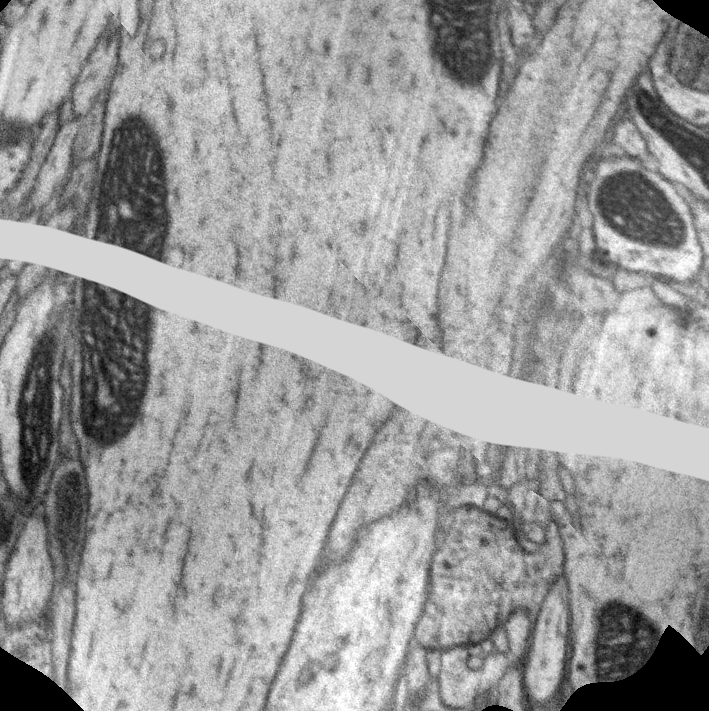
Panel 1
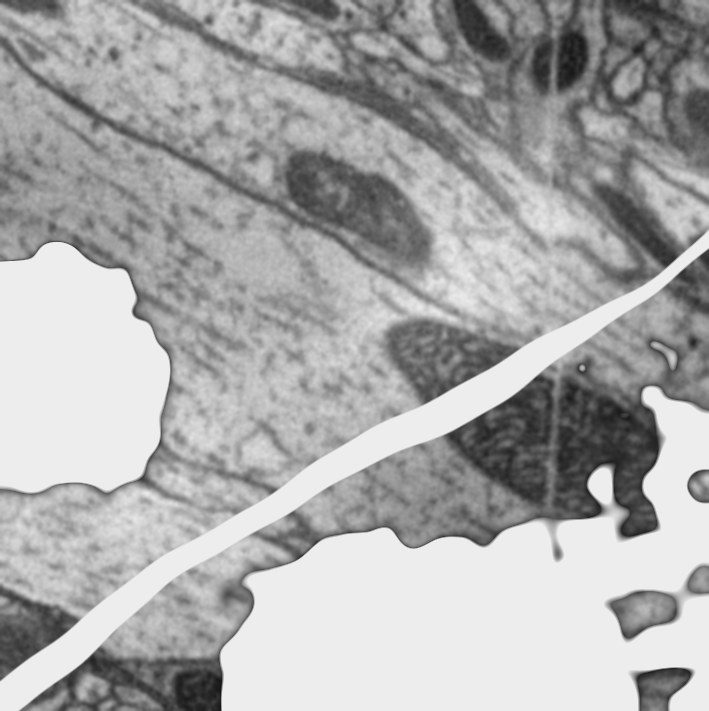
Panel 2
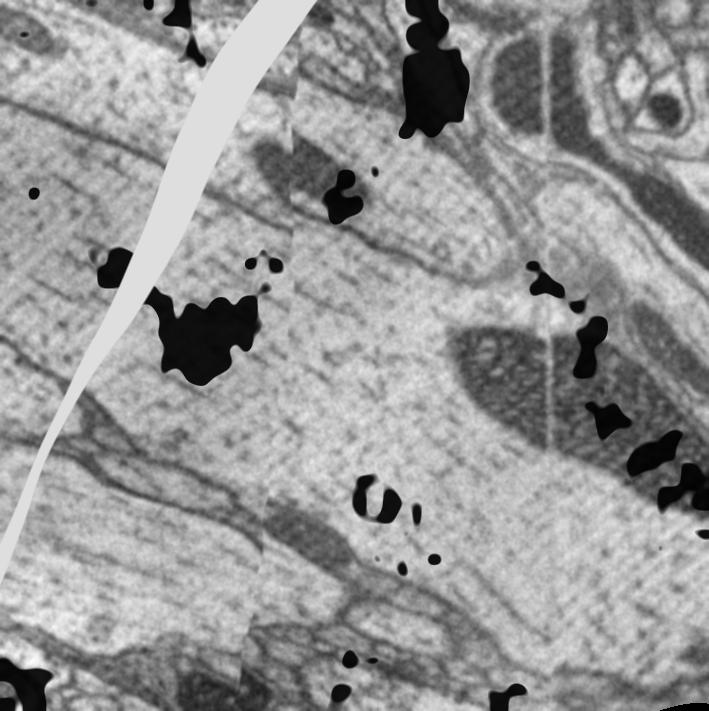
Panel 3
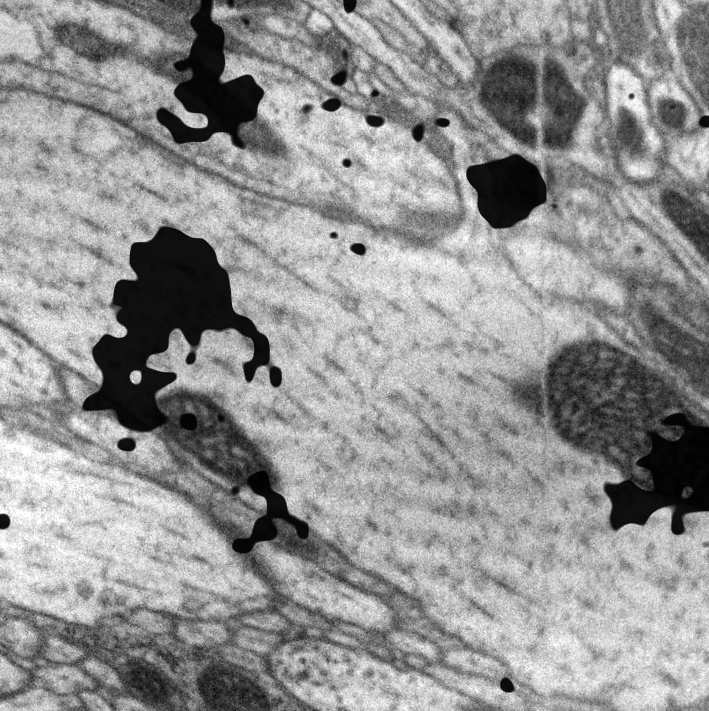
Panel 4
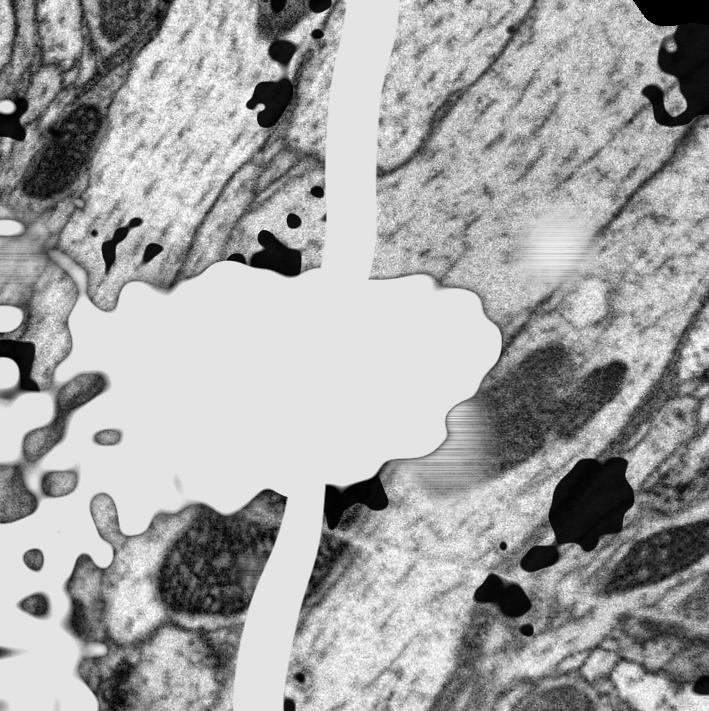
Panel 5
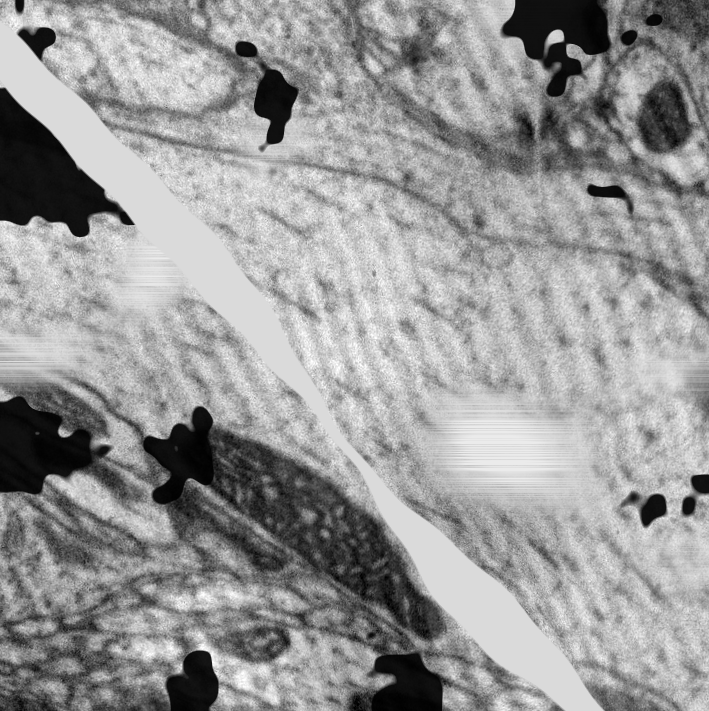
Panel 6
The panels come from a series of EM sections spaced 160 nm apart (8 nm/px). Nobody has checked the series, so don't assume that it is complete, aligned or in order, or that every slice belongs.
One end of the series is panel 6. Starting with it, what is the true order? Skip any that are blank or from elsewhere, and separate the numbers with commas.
6, 1, 4, 3, 2, 5

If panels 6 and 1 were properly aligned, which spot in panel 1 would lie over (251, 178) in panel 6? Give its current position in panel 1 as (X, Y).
(320, 508)

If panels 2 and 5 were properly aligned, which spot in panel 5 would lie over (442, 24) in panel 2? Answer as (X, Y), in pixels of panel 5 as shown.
(692, 508)

